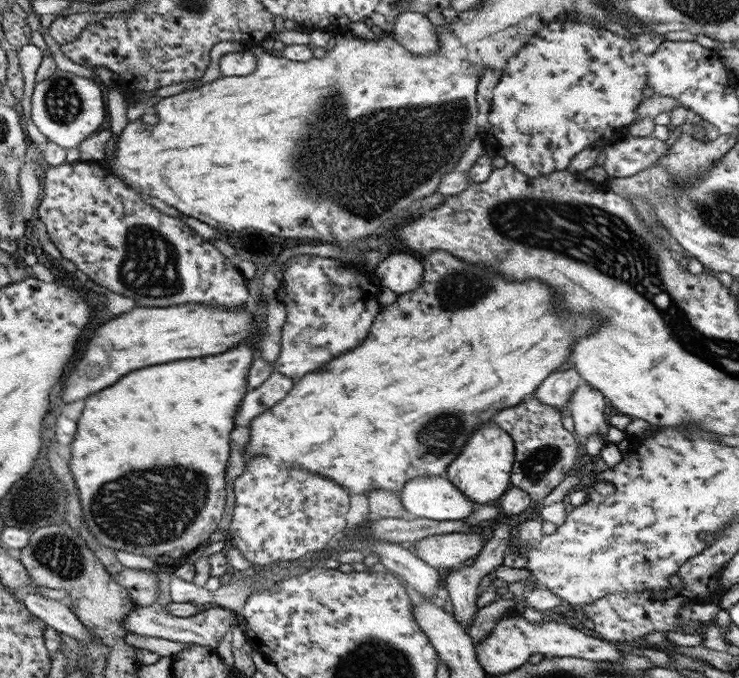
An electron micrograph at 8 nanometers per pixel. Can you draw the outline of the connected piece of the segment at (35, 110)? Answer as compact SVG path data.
M58 70L48 79L36 83L31 96L30 112L32 122L40 133L66 151L80 146L84 139L98 132L106 120L100 86L94 84L94 80Z

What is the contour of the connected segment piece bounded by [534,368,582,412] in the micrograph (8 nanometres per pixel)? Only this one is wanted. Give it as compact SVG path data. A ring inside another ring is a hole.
M574 368L556 371L542 381L534 396L542 404L564 412L572 398L572 392L581 385L580 382L582 377Z

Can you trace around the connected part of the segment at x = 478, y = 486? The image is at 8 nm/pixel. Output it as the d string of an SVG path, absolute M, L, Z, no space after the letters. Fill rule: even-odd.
M482 424L474 430L463 446L461 453L450 463L444 476L459 491L476 505L487 505L487 502L500 500L510 488L510 475L516 456L514 441L508 432L498 425Z

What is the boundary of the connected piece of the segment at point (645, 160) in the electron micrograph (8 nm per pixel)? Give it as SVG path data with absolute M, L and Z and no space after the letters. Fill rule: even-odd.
M654 136L631 137L616 142L605 148L606 159L603 167L608 175L614 178L626 178L654 166L668 151L666 141Z

